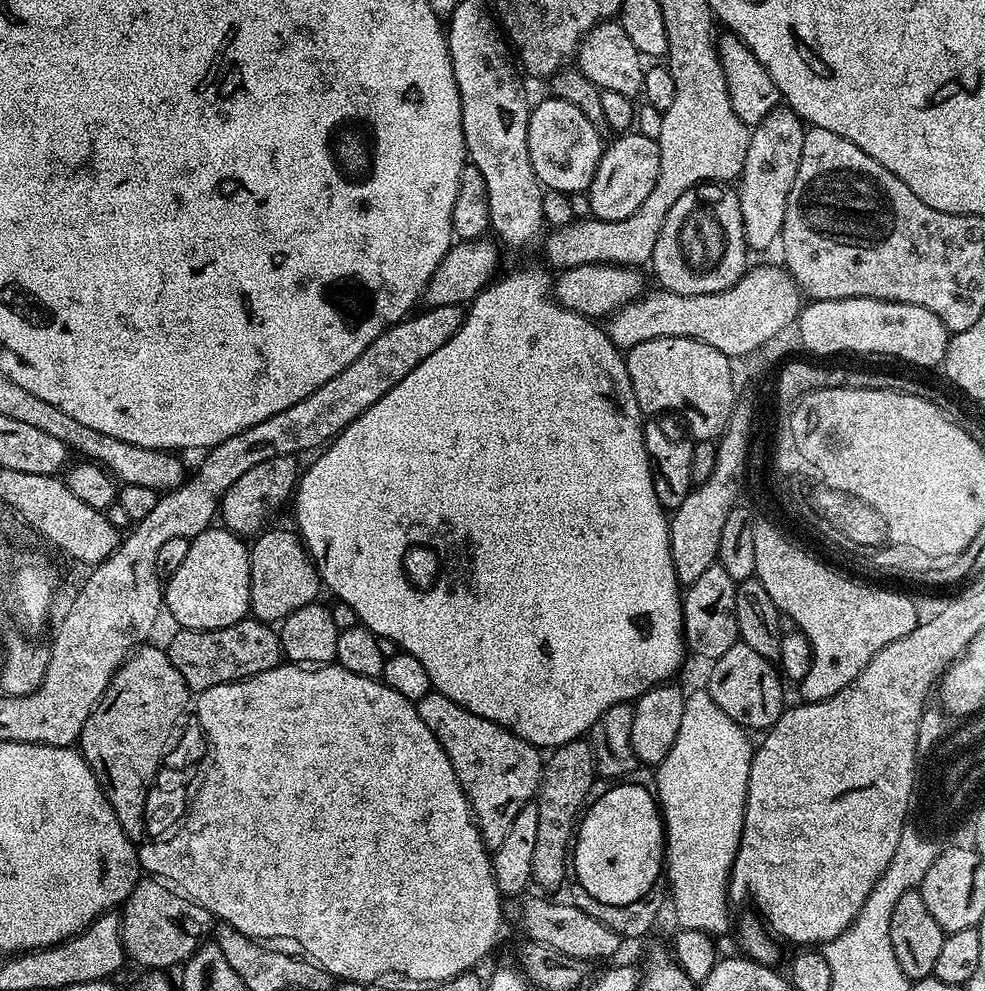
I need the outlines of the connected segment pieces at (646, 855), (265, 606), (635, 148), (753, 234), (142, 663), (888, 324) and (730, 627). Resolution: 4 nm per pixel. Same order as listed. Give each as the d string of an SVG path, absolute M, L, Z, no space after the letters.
M633 782L613 783L606 793L602 794L602 798L587 805L586 811L578 821L574 837L574 855L570 860L574 869L574 879L586 886L586 894L615 908L638 902L638 898L657 887L659 880L656 879L659 876L661 879L665 860L666 833L660 806L657 797L648 793L642 785Z
M269 527L259 533L251 541L250 551L250 586L252 587L252 607L251 615L257 620L262 620L266 624L275 625L283 621L285 616L290 615L294 610L298 610L307 604L317 603L319 592L322 592L322 581L316 572L316 563L312 561L308 554L308 549L304 546L304 541L300 539L295 531L283 532L280 528Z
M637 130L615 137L612 145L600 153L596 164L596 173L586 193L588 204L592 207L591 215L597 220L618 222L630 218L646 202L646 194L654 190L660 173L660 145L655 139L643 136Z
M777 106L760 124L751 129L748 137L746 162L740 175L738 195L742 210L743 232L749 249L764 250L776 244L784 227L785 206L797 176L801 161L805 125L787 106Z
M141 646L121 664L92 716L86 718L86 726L82 726L79 751L103 786L104 797L115 810L122 830L134 842L145 839L144 811L148 794L165 759L170 736L187 704L189 707L190 689L182 674L174 670L167 651Z
M842 298L813 300L801 307L794 329L804 348L816 356L832 356L835 352L873 352L876 356L893 356L920 368L943 365L950 333L947 326L922 306L875 300L874 298Z
M718 562L709 566L698 577L698 582L687 585L686 591L682 596L684 606L684 643L691 655L693 652L694 655L701 656L705 662L711 662L727 657L731 653L733 646L738 642L738 622L734 614L736 585L737 581L732 580L730 574L726 574L726 570Z

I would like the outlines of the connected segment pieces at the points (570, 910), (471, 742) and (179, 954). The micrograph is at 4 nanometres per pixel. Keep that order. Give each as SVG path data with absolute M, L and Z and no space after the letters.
M532 896L529 900L521 899L520 920L524 923L527 939L537 944L553 948L564 956L579 962L586 960L604 960L619 950L622 938L610 926L606 926L598 918L578 910L571 902L551 904L540 896Z
M427 692L415 705L422 722L430 726L446 750L450 766L454 766L454 774L468 795L468 804L484 843L492 850L502 846L510 826L514 826L514 818L518 818L518 810L535 797L540 787L541 749L478 714L470 714L470 710L458 706L458 702L450 702L441 692Z
M144 878L134 886L122 905L120 941L129 961L137 960L144 970L168 970L183 965L214 932L214 917L175 887L156 878Z

